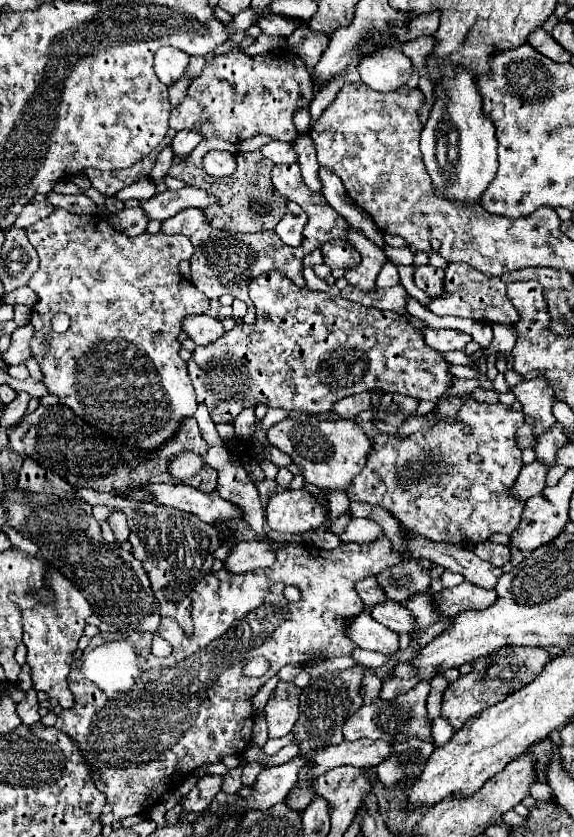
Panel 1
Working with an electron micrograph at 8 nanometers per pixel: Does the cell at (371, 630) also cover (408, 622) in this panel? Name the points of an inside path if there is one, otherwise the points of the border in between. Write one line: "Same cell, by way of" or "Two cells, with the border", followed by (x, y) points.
Two cells, with the border (368, 609), (370, 615), (373, 615), (373, 618), (378, 623), (399, 634)

